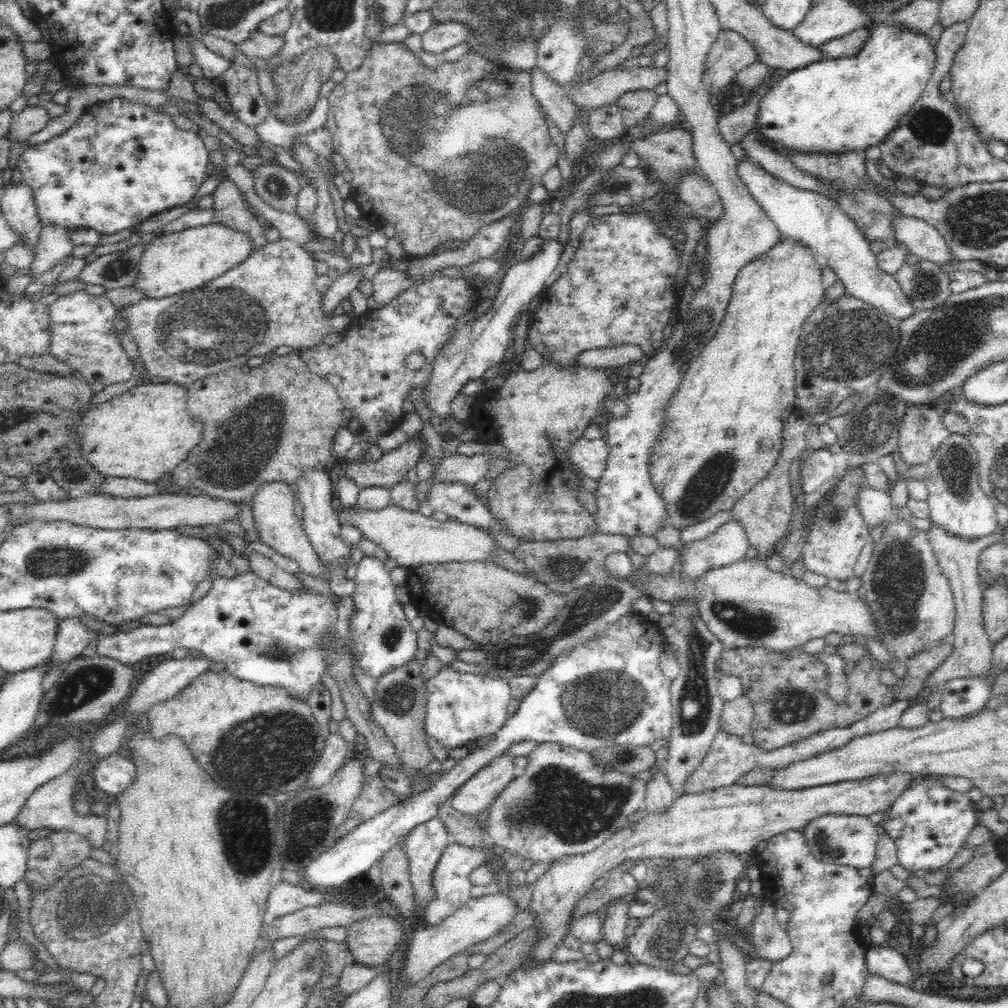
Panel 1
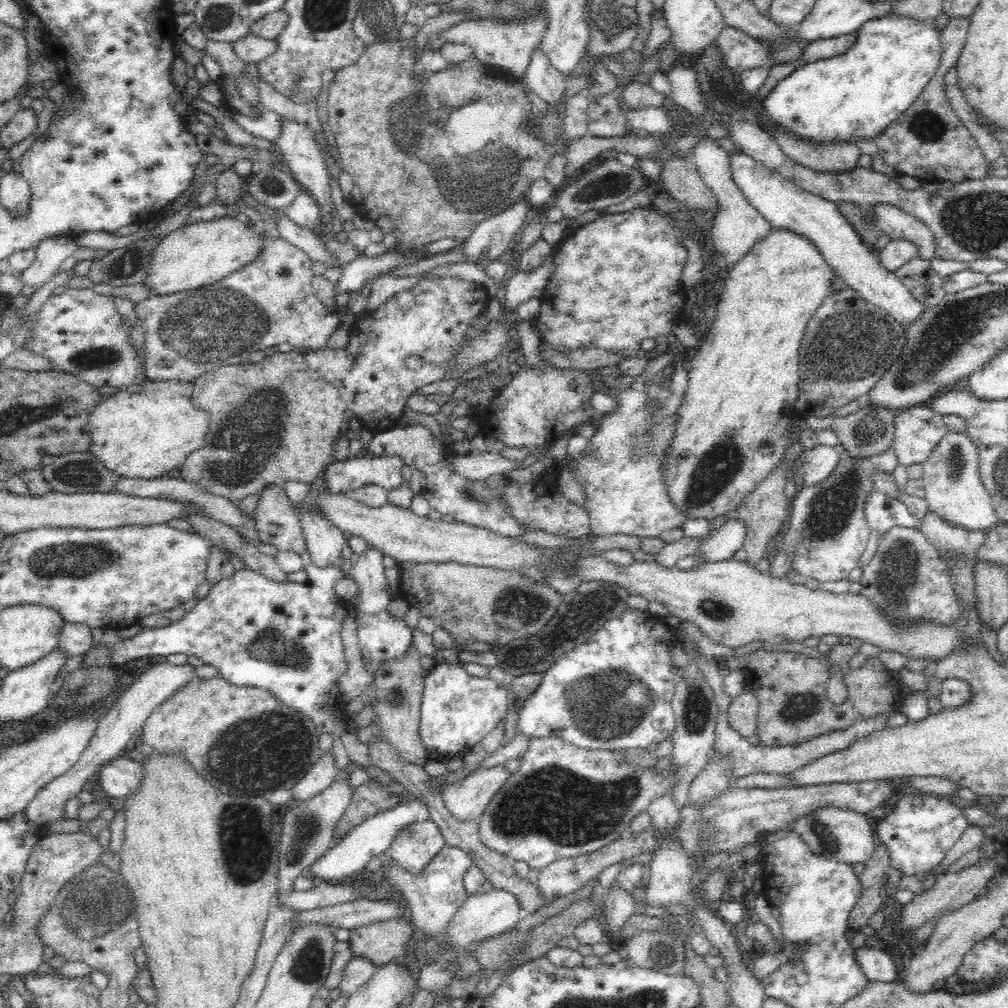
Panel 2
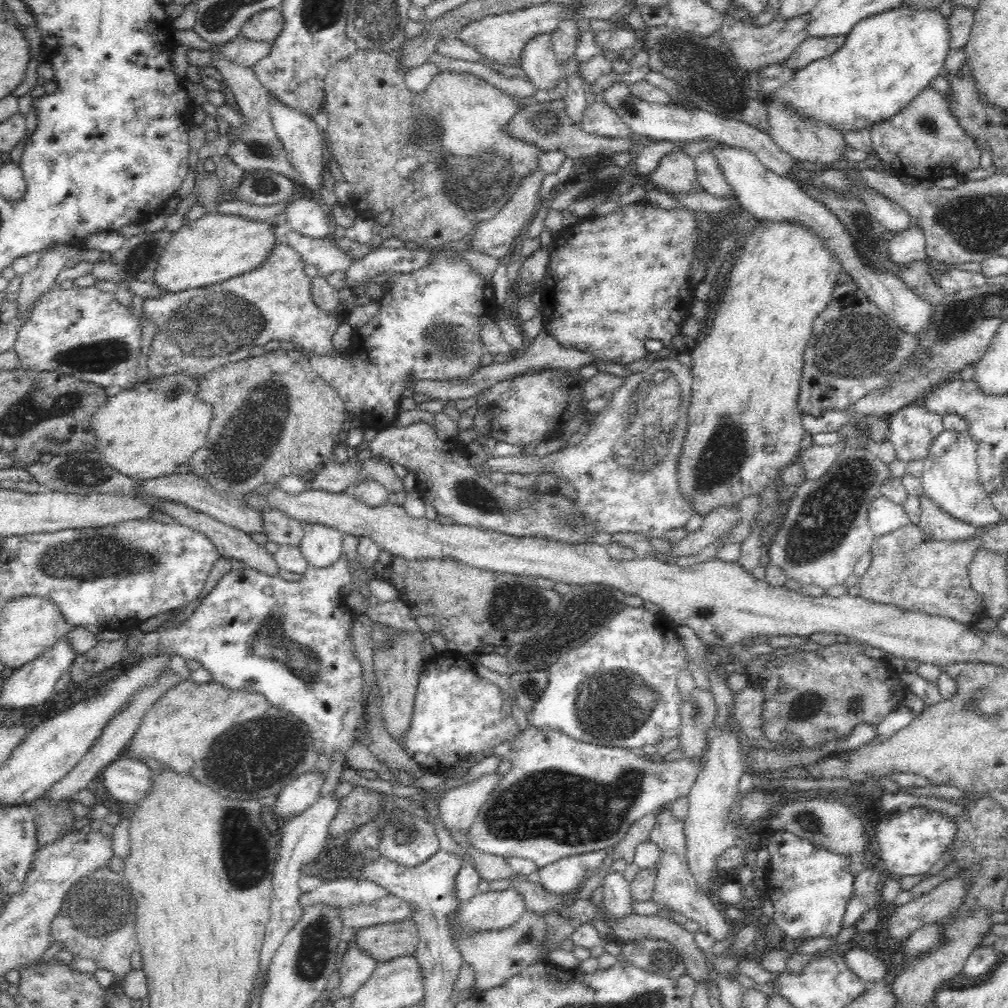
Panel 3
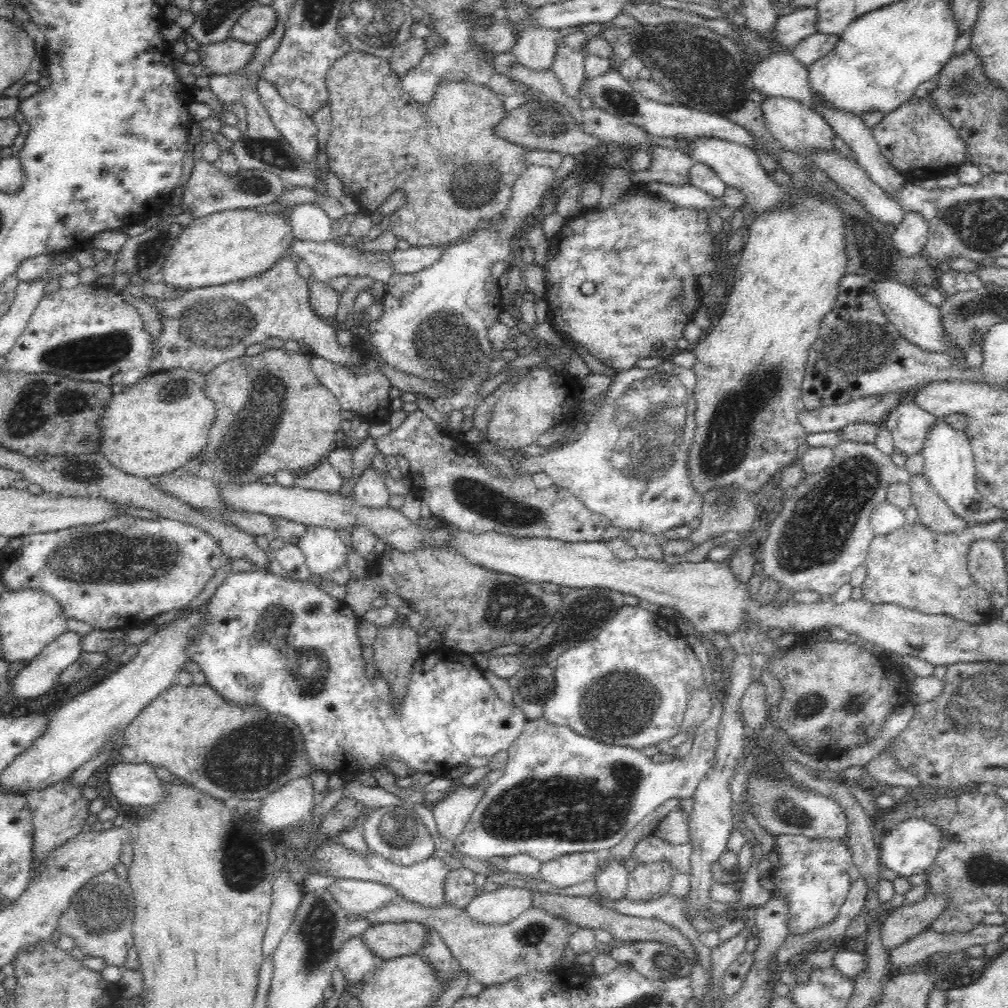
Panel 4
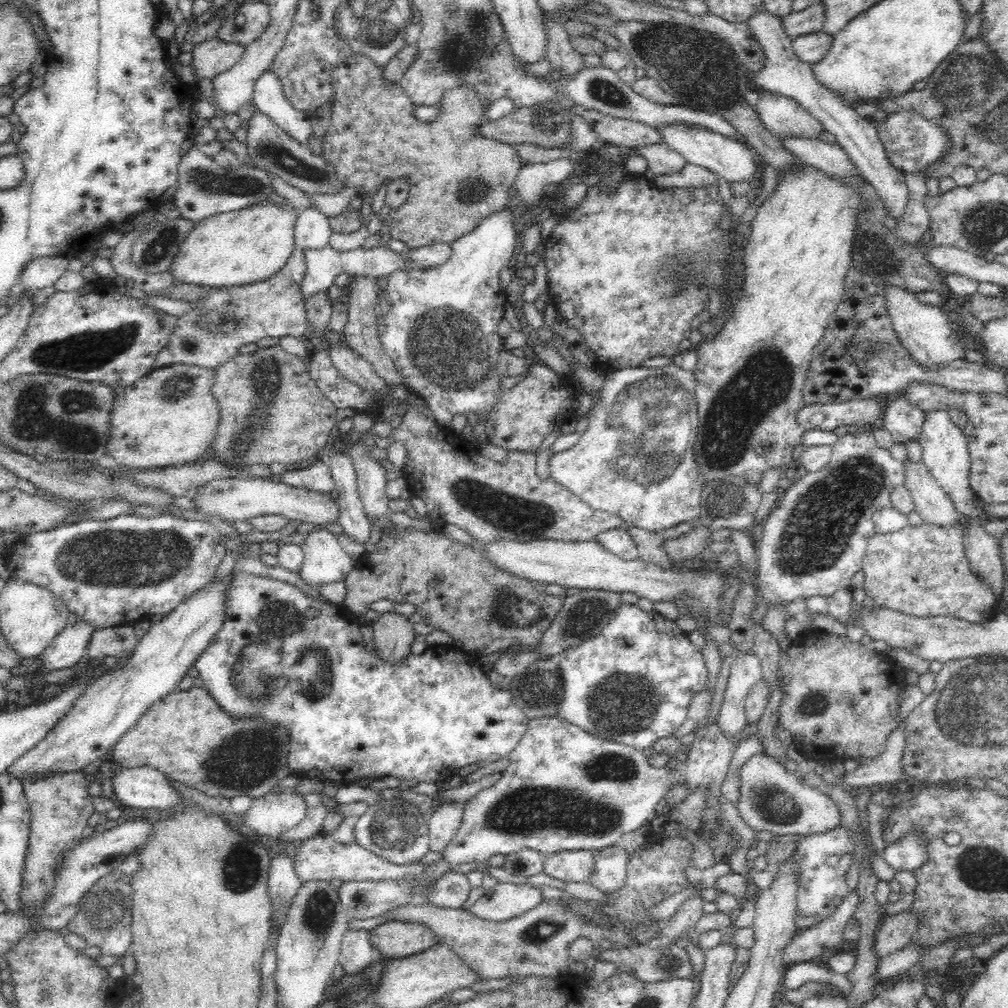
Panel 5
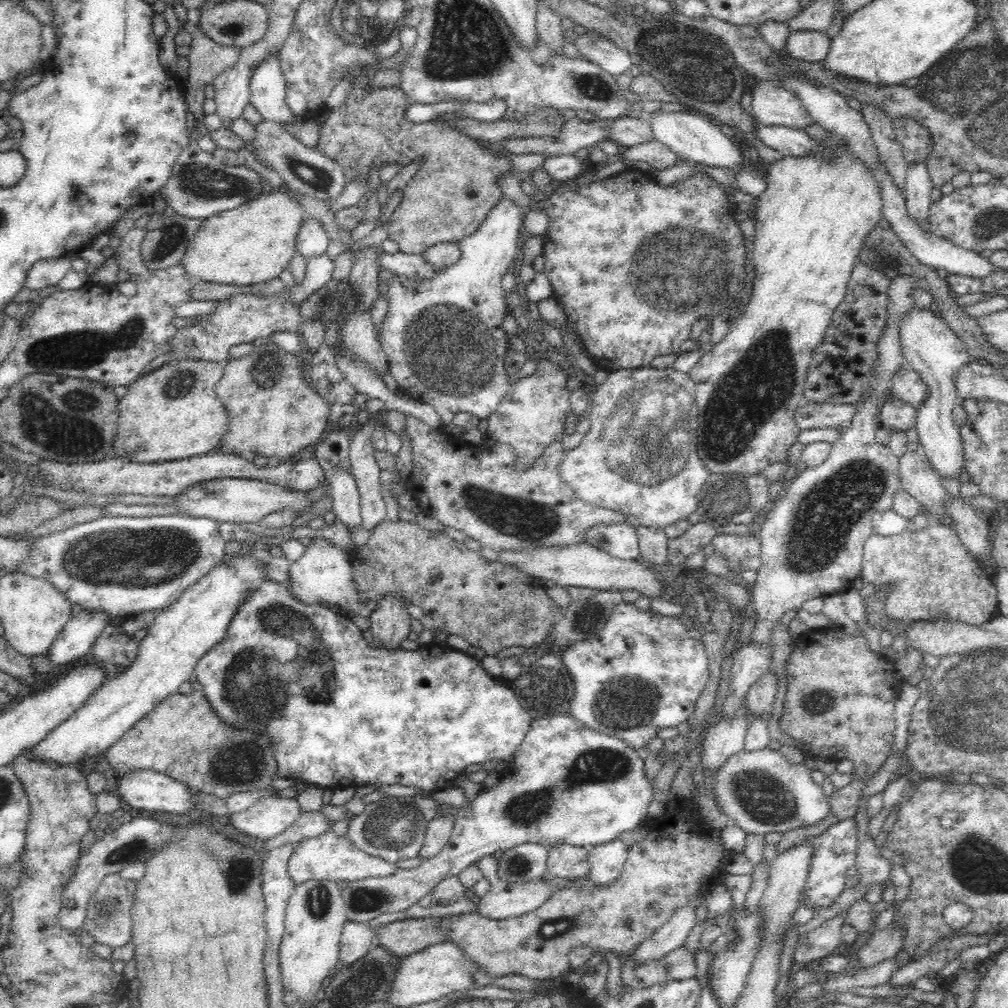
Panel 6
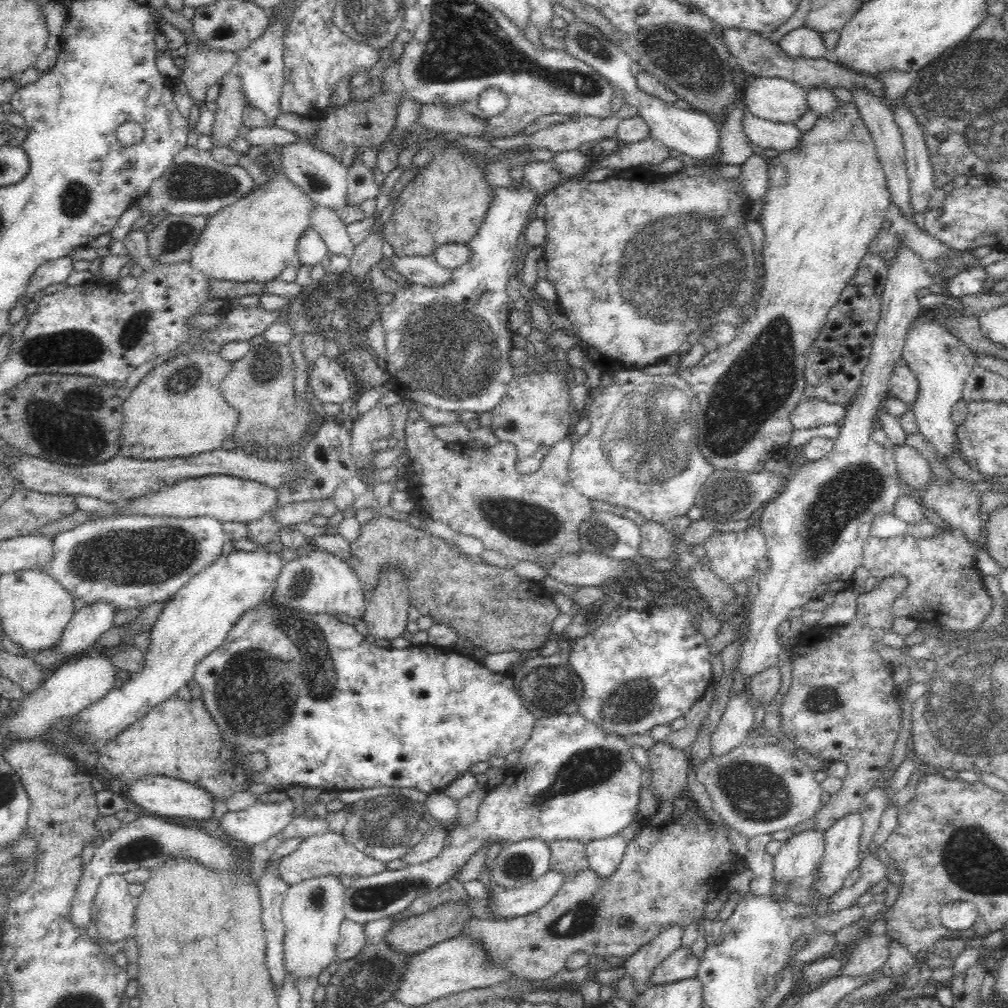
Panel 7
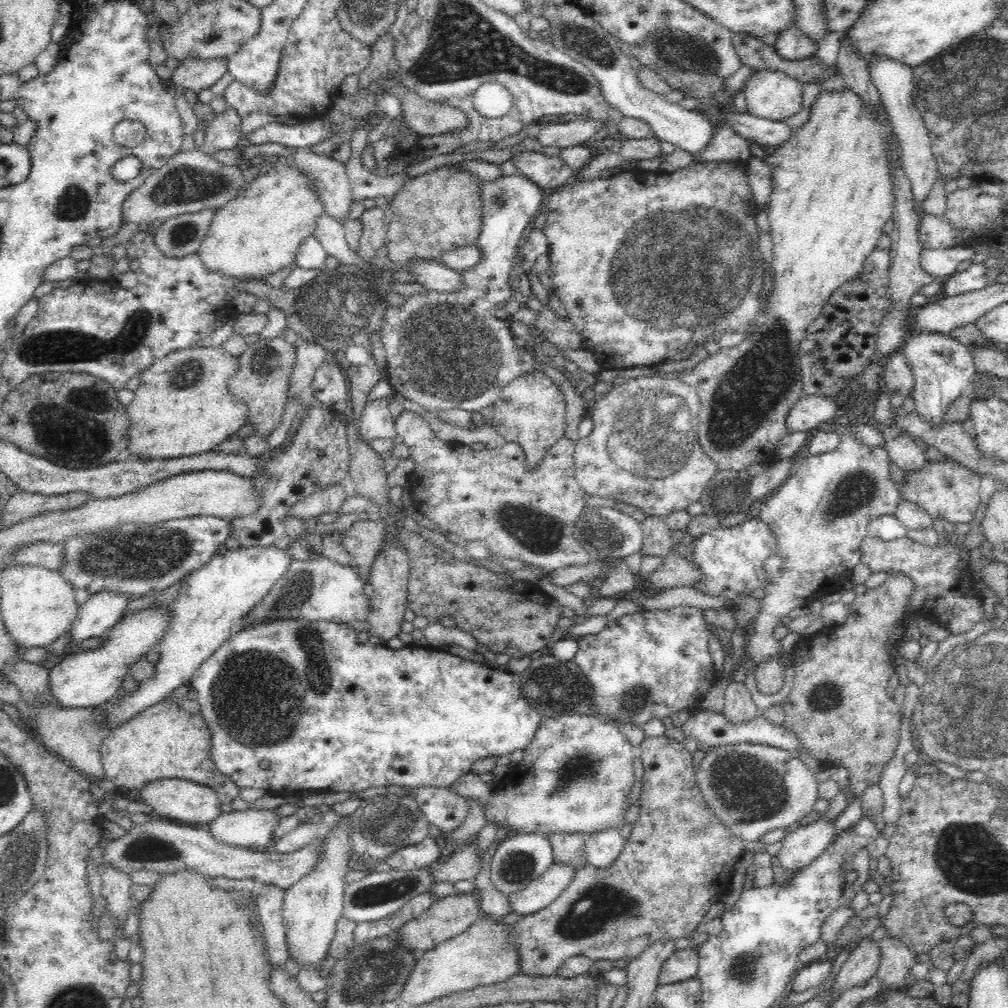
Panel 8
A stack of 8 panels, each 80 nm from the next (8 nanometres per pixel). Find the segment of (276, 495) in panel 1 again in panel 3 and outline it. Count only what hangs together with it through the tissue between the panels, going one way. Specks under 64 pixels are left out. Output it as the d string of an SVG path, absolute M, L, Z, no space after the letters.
M266 509L261 513L264 519L263 533L266 534L268 542L273 542L278 546L298 547L304 534L301 522L287 517L276 509Z

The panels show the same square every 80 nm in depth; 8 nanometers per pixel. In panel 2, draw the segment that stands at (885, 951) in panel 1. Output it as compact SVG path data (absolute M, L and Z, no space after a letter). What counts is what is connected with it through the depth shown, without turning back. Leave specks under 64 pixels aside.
M863 946L854 950L854 959L868 982L894 982L900 978L901 970L884 950Z

